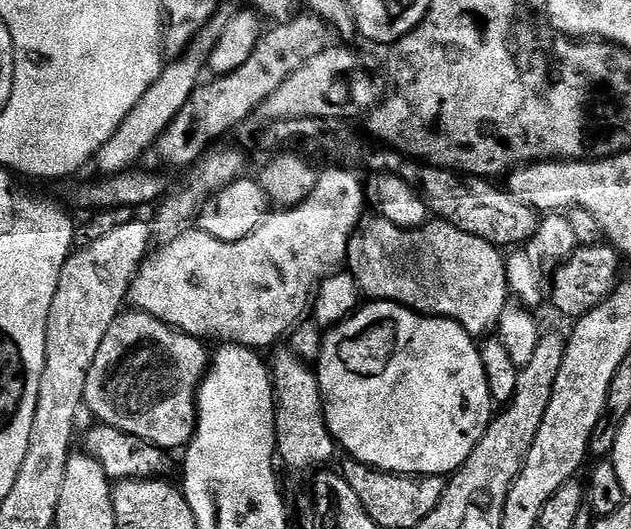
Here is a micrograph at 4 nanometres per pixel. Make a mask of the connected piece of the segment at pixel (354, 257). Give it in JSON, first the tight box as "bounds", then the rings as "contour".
{"bounds":[347,217,511,337],"contour":[[[380,217],[374,220],[369,231],[358,230],[349,244],[347,260],[351,274],[357,278],[362,292],[370,300],[399,303],[403,307],[410,307],[413,311],[419,312],[420,315],[454,319],[474,337],[489,335],[502,326],[507,308],[510,306],[511,288],[507,259],[501,256],[504,254],[498,248],[492,247],[479,237],[471,237],[471,233],[463,233],[463,229],[455,229],[455,225],[450,223],[427,221],[421,227],[406,229],[394,223],[388,223]]]}

